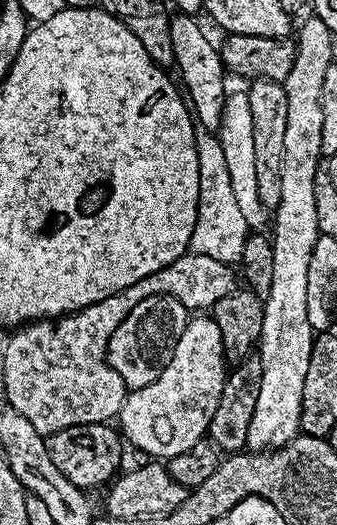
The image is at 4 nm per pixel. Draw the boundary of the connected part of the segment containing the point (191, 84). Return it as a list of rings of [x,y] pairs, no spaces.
[[[174,18],[169,24],[175,71],[181,74],[180,82],[183,84],[188,106],[191,108],[196,122],[207,125],[209,131],[216,132],[221,125],[227,95],[227,90],[225,91],[225,79],[227,80],[225,63],[222,61],[220,50],[215,46],[215,43],[213,47],[212,41],[201,32],[196,18],[177,18]]]

